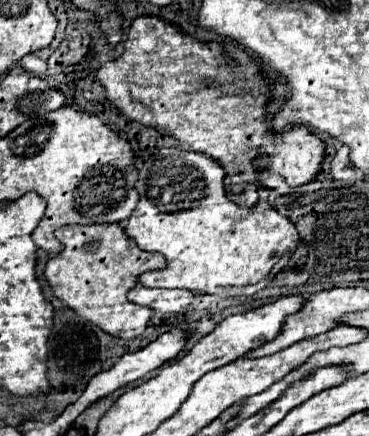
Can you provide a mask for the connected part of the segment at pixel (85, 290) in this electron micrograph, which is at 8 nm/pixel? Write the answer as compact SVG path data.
M121 224L61 226L55 236L65 248L45 266L45 280L53 294L81 318L97 324L111 336L125 340L141 336L151 318L151 310L131 304L127 300L127 290L137 284L139 274L163 268L165 258L157 252L141 250L133 238L125 236Z

